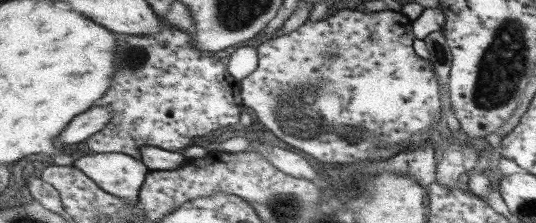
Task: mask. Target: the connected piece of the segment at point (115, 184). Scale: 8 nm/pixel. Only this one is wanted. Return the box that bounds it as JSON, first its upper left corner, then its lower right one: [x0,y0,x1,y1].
[74,152,150,204]

